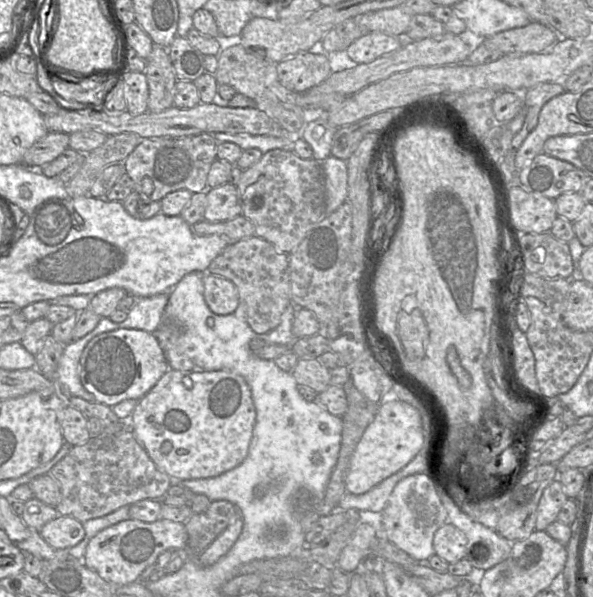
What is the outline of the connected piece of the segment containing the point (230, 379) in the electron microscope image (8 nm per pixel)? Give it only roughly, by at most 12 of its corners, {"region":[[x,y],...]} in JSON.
{"region":[[169,369],[129,428],[172,479],[246,458],[251,390],[230,371]]}

